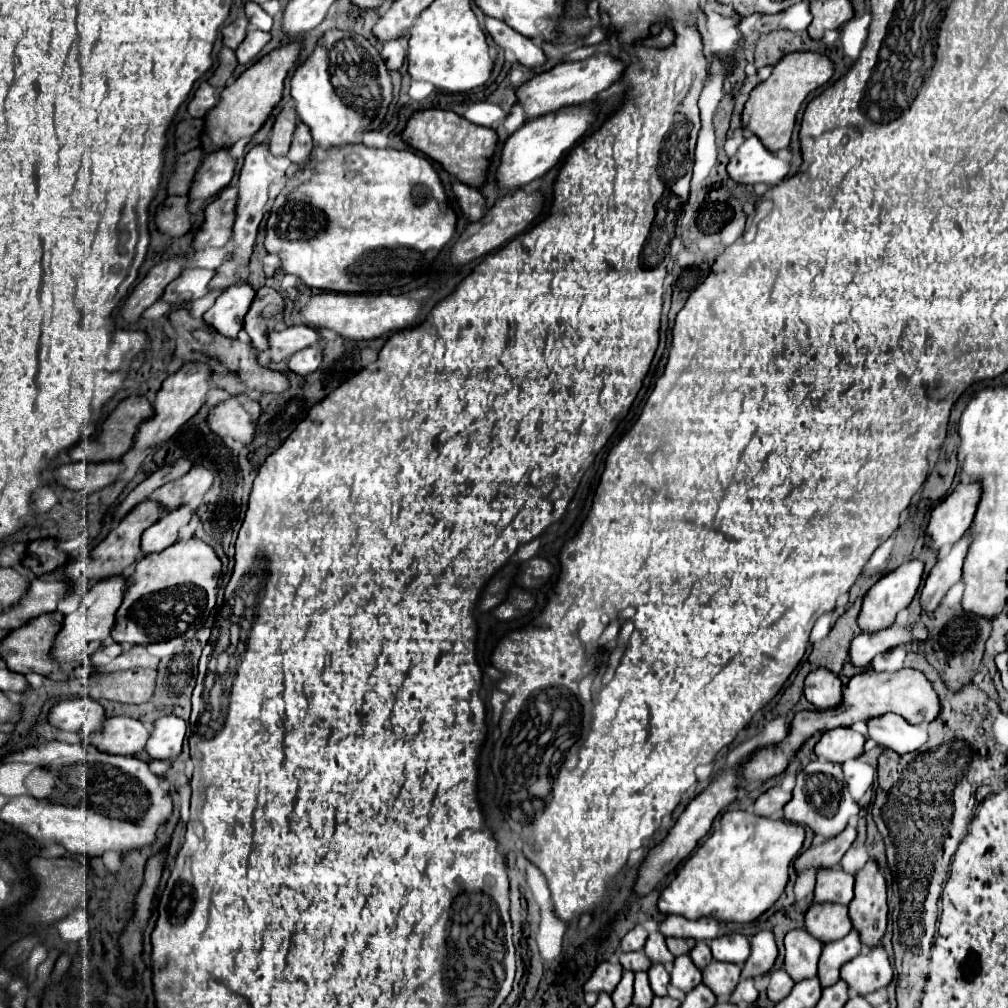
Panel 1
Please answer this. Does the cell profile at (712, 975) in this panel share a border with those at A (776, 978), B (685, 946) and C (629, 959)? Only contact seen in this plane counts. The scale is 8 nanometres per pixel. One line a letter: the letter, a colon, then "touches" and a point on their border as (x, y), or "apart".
A: apart
B: apart
C: apart

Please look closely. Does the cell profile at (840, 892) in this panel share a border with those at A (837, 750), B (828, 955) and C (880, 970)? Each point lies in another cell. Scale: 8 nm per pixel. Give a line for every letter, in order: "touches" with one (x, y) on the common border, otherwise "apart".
A: apart
B: apart
C: apart

